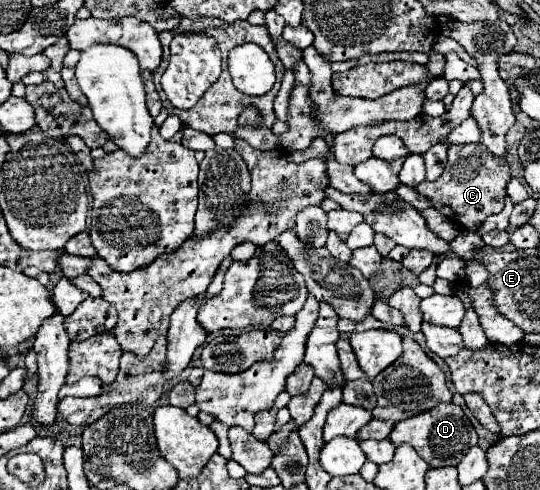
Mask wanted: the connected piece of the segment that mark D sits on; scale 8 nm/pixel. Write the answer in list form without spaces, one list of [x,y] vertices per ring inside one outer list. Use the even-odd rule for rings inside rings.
[[[439,403],[427,413],[419,413],[411,419],[399,421],[389,439],[393,445],[403,445],[409,443],[431,467],[447,467],[447,465],[457,465],[465,453],[477,445],[477,433],[475,427],[471,425],[469,417],[463,413],[461,407],[453,403]]]

